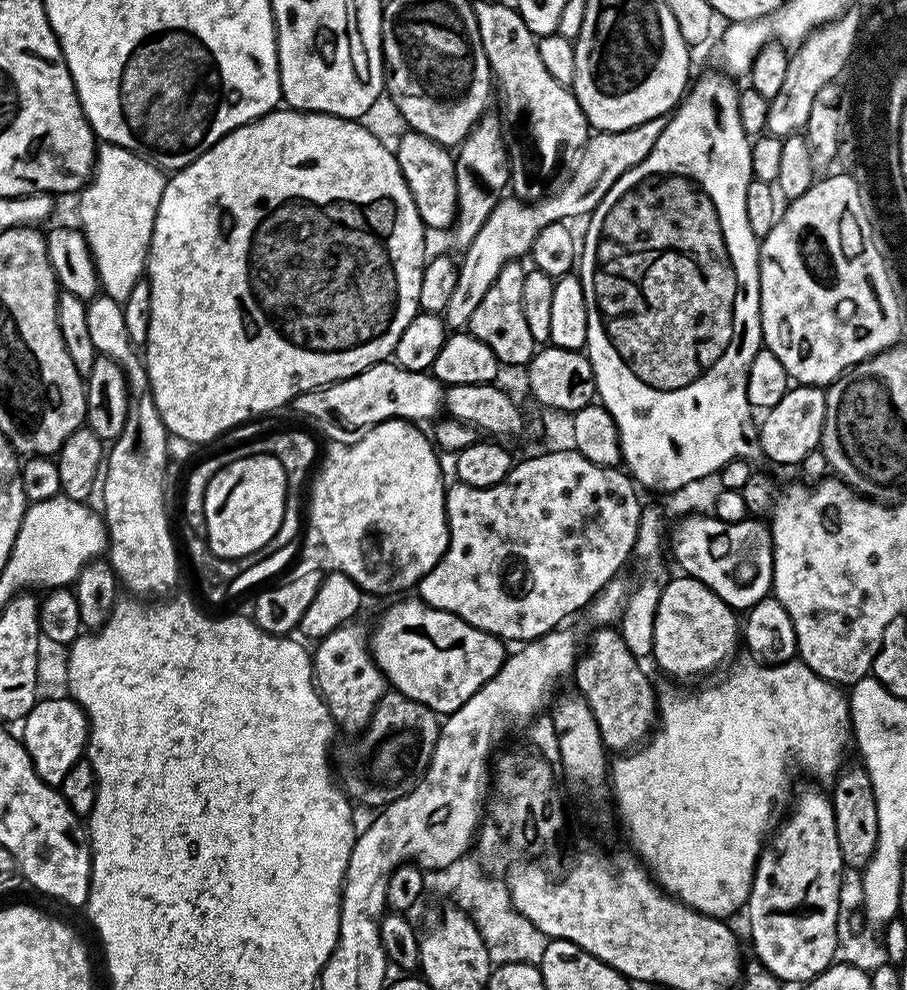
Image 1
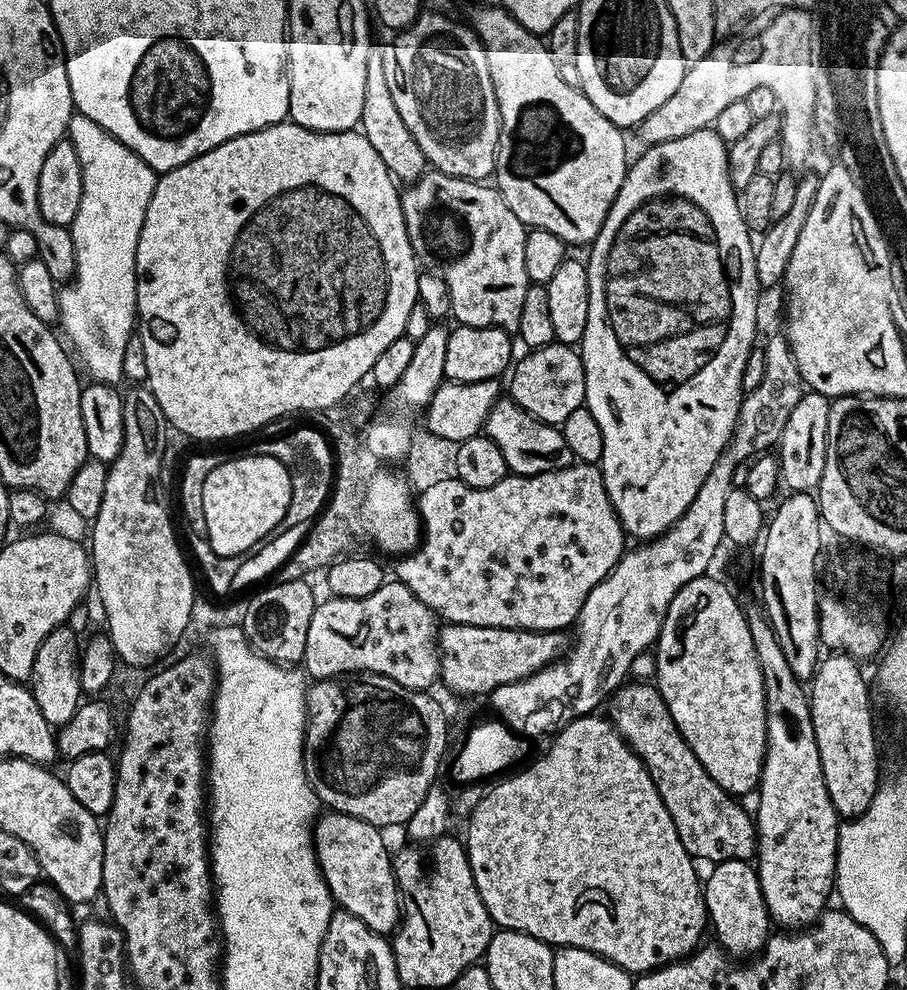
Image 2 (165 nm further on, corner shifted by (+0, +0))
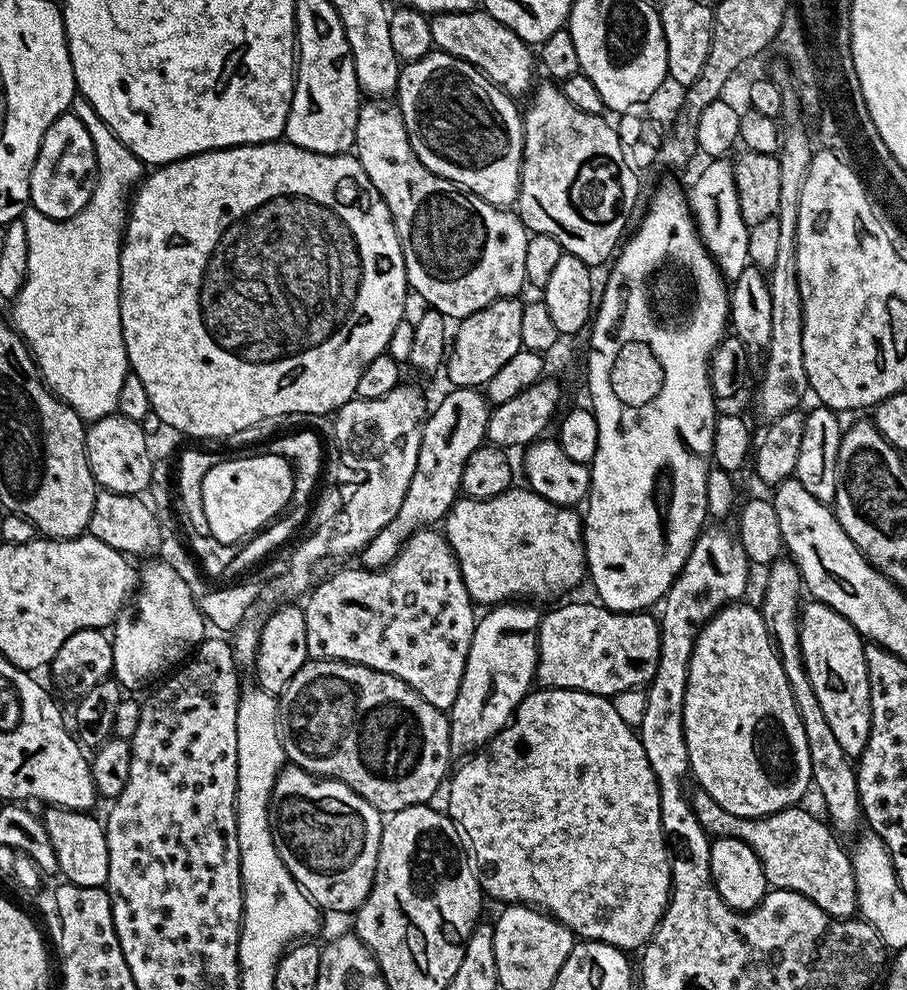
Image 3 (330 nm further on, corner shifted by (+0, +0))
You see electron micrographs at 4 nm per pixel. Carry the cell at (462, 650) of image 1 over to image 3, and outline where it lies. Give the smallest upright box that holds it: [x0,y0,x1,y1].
[535,602,660,698]

